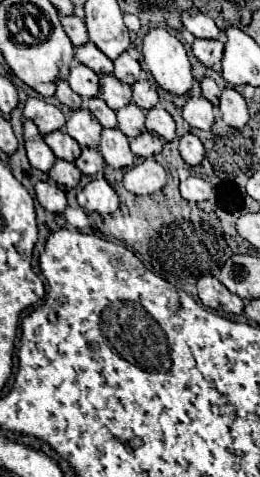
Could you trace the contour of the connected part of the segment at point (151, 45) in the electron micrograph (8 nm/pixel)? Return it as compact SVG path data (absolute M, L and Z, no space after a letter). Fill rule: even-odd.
M151 29L143 39L143 59L161 89L173 95L187 95L193 85L191 63L181 41L167 29Z

